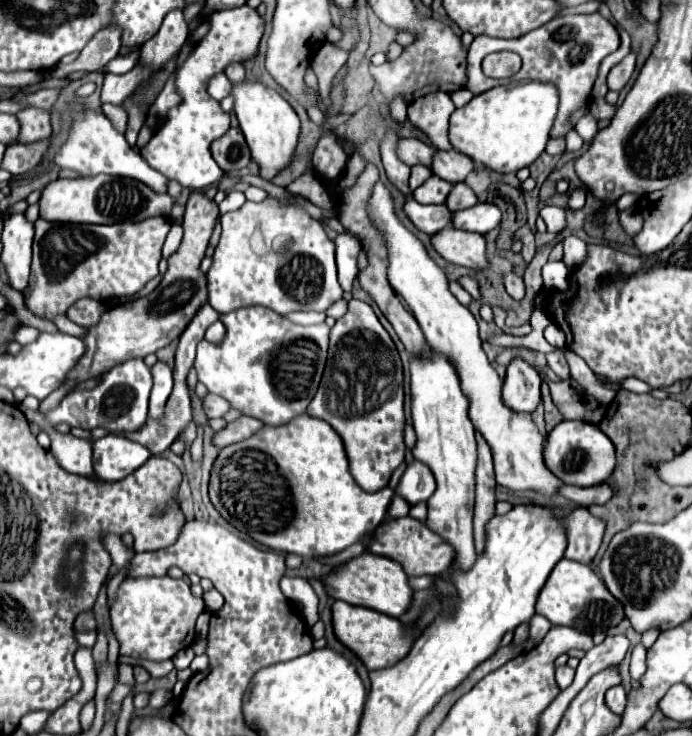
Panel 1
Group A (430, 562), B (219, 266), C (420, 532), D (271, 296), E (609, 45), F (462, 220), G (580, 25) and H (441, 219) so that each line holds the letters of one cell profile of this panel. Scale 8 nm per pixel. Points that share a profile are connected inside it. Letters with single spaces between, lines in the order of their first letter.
A C
B D
E G
F
H

